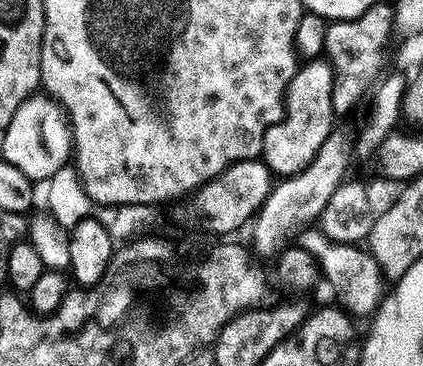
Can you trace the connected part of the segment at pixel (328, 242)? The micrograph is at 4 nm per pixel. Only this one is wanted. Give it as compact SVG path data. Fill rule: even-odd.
M316 226L301 229L297 238L297 247L306 250L318 261L323 279L326 282L328 280L331 286L341 293L340 298L343 302L341 305L353 317L365 316L366 318L375 313L384 294L384 289L382 290L384 275L376 259L367 249L359 245L334 242Z

